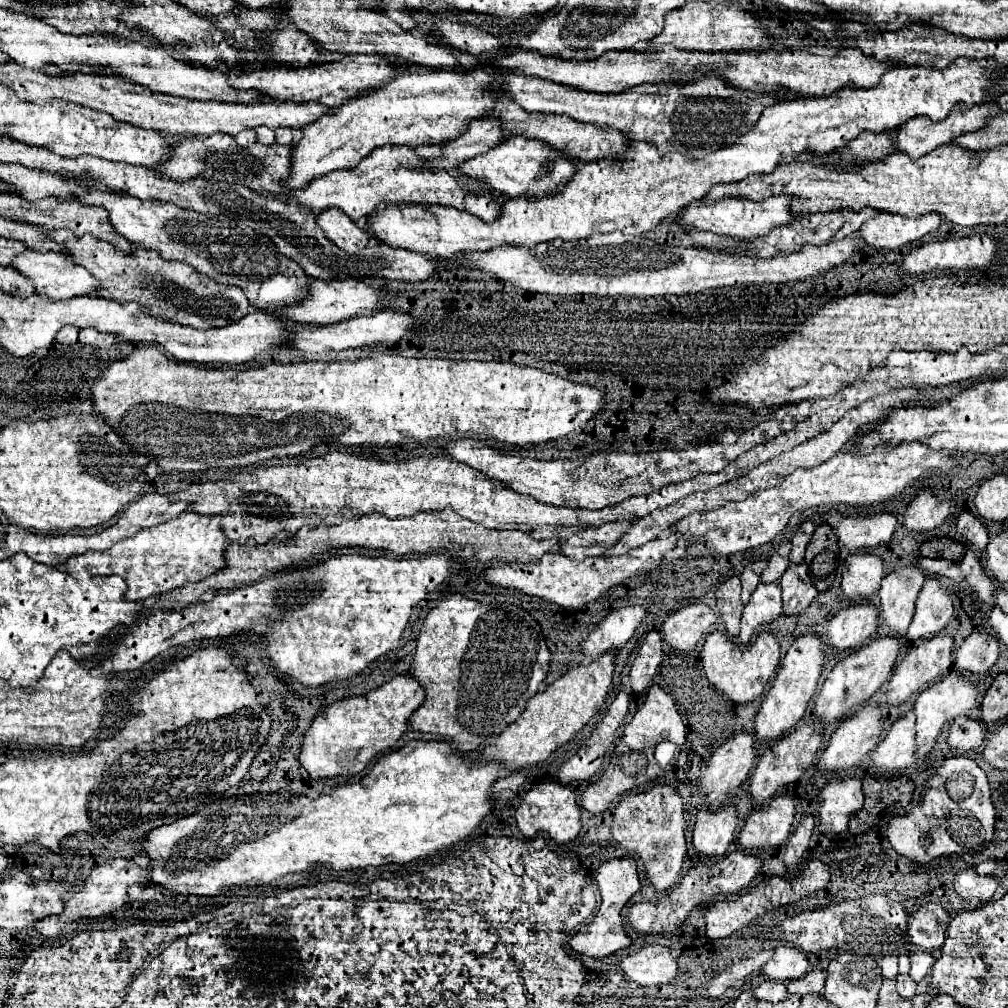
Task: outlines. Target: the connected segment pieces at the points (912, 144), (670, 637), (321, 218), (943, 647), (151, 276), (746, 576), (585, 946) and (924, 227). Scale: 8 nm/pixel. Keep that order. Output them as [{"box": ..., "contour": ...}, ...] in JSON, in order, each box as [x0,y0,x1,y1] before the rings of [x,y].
[{"box":[894,97,1002,161],"contour":[[[992,97],[986,105],[978,105],[978,109],[970,109],[970,113],[962,113],[960,109],[954,109],[954,113],[950,113],[950,117],[946,117],[946,121],[930,121],[928,117],[912,117],[908,121],[904,121],[902,125],[896,127],[896,141],[894,141],[894,149],[898,149],[900,153],[908,155],[912,161],[920,159],[922,155],[934,151],[940,145],[952,143],[954,137],[966,133],[966,129],[978,129],[978,125],[986,123],[986,117],[1002,113],[996,105],[996,97]]]},{"box":[662,603,714,651],"contour":[[[692,603],[674,611],[662,627],[663,640],[680,651],[694,651],[698,641],[712,631],[714,611],[704,603]]]},{"box":[318,209,370,255],"contour":[[[328,209],[318,215],[318,225],[324,229],[326,237],[344,249],[346,253],[354,255],[358,249],[364,249],[370,241],[370,235],[360,229],[348,215],[344,215],[340,209]]]},{"box":[886,633,954,705],"contour":[[[940,633],[926,641],[914,643],[890,679],[888,693],[886,693],[888,705],[902,705],[902,703],[906,703],[908,697],[920,693],[922,689],[940,681],[942,675],[946,675],[952,669],[952,661],[954,661],[954,637],[948,633]]]},{"box":[46,229,250,329],"contour":[[[50,229],[46,233],[54,241],[62,243],[68,249],[66,255],[72,259],[74,265],[82,265],[84,269],[88,269],[90,273],[94,273],[94,279],[98,281],[96,295],[100,295],[100,297],[122,301],[122,303],[138,303],[140,307],[146,307],[148,311],[154,311],[154,317],[158,317],[158,319],[166,319],[166,321],[174,319],[174,323],[188,325],[188,327],[194,327],[194,329],[222,327],[222,325],[228,325],[230,321],[242,319],[248,313],[248,305],[250,303],[246,301],[246,295],[238,287],[234,287],[234,285],[222,285],[222,283],[216,283],[216,281],[212,281],[208,277],[202,277],[200,273],[196,273],[186,263],[166,261],[166,259],[158,257],[158,251],[154,253],[152,249],[146,249],[146,247],[134,243],[132,245],[132,251],[130,253],[124,253],[124,251],[118,251],[116,247],[112,247],[112,245],[106,245],[106,243],[96,241],[90,235],[74,237],[74,233],[70,229]]]},{"box":[740,560,767,603],"contour":[[[758,560],[756,563],[750,563],[750,565],[742,571],[740,579],[742,579],[742,601],[744,601],[744,603],[748,603],[750,595],[754,593],[756,585],[760,583],[760,573],[762,573],[762,569],[767,566],[767,563],[766,560]]]},{"box":[570,857,640,959],"contour":[[[620,857],[620,859],[610,859],[604,861],[596,871],[593,873],[595,880],[598,881],[600,887],[600,911],[598,915],[584,925],[570,941],[570,947],[582,955],[600,959],[606,955],[616,953],[618,949],[626,949],[630,947],[630,937],[626,935],[624,927],[622,927],[622,917],[620,911],[622,907],[628,903],[628,899],[640,889],[640,879],[638,879],[638,871],[636,871],[636,861],[632,857]]]},{"box":[860,213,940,249],"contour":[[[878,213],[860,227],[860,235],[870,247],[898,249],[906,243],[922,239],[926,233],[938,229],[940,215],[928,213],[918,219],[908,219],[894,213]]]}]

